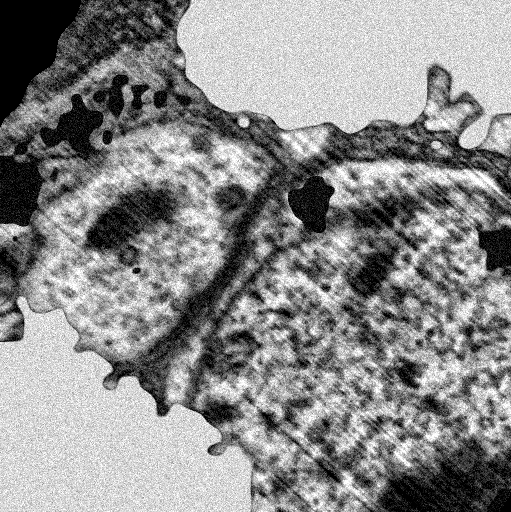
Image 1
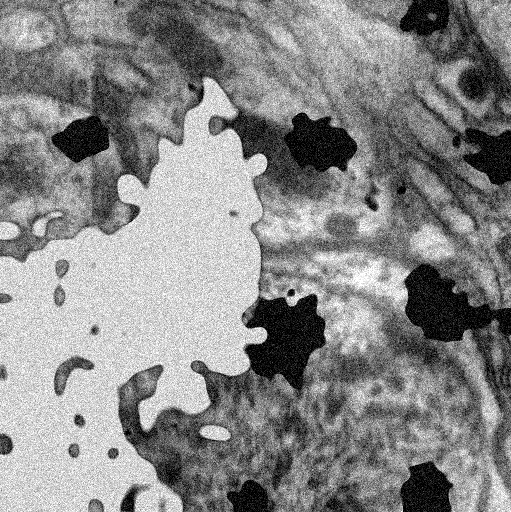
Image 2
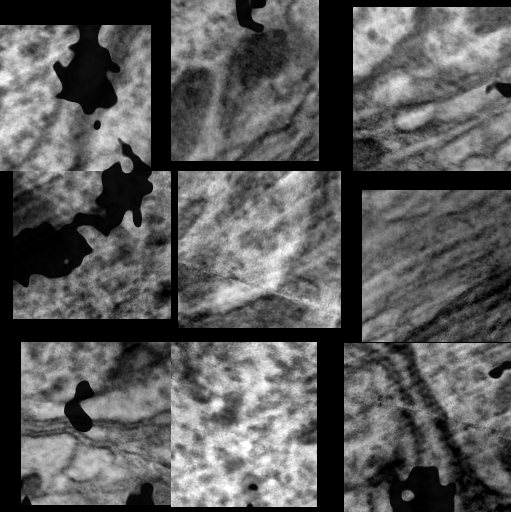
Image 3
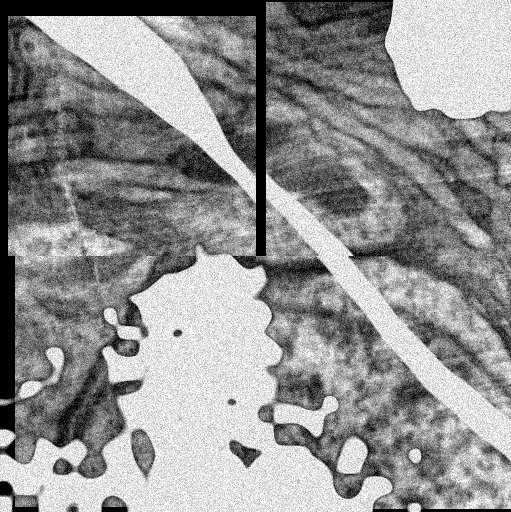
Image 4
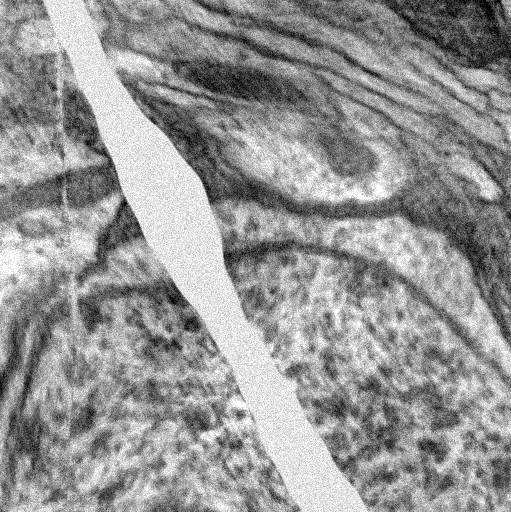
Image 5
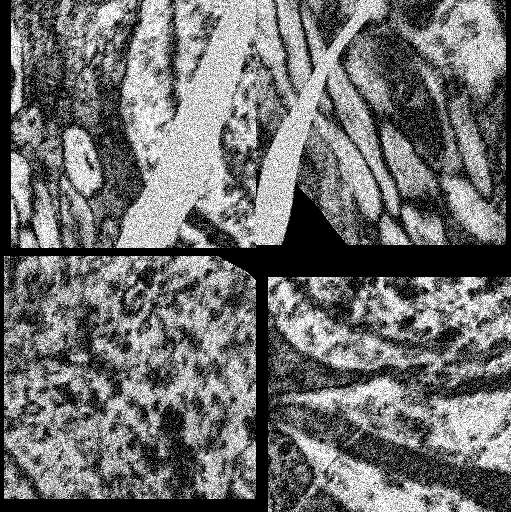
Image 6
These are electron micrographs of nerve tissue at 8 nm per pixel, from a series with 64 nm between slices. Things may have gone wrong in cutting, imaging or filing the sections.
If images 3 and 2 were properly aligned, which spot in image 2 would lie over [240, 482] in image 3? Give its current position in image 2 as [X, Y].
[352, 382]

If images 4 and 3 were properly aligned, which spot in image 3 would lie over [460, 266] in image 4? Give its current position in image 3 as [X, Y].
[379, 93]

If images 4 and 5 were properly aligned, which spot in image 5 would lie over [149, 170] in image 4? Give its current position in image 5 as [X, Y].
[147, 63]

